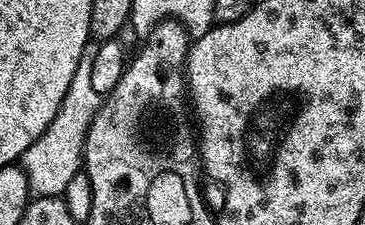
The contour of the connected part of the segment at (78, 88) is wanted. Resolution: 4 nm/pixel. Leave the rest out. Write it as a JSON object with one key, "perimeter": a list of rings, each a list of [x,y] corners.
{"perimeter":[[[93,38],[84,44],[80,62],[76,62],[76,74],[72,74],[72,86],[68,86],[68,94],[64,94],[64,102],[60,102],[56,118],[52,118],[48,130],[44,130],[44,134],[40,134],[40,138],[36,138],[36,142],[24,150],[20,167],[34,196],[62,196],[68,182],[83,171],[82,152],[86,148],[86,135],[104,99],[103,93],[92,87],[93,60],[100,44],[101,41]]]}

